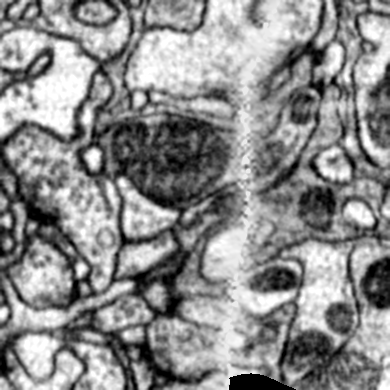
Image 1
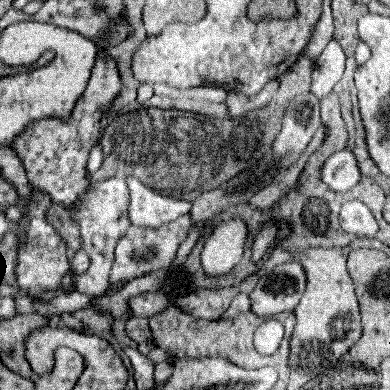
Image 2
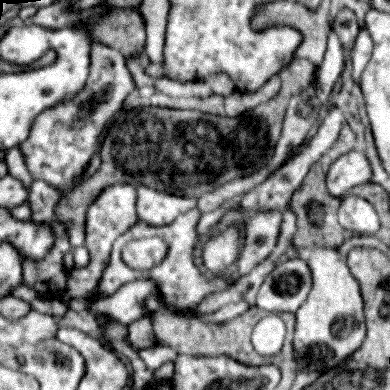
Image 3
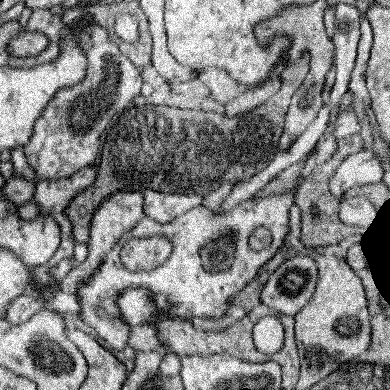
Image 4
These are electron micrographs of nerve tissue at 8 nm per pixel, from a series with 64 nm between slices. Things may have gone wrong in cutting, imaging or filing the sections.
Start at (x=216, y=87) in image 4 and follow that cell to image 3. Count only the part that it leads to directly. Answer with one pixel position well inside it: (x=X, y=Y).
(x=220, y=84)

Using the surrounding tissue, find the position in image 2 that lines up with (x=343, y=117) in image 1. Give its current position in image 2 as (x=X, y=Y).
(x=341, y=124)

